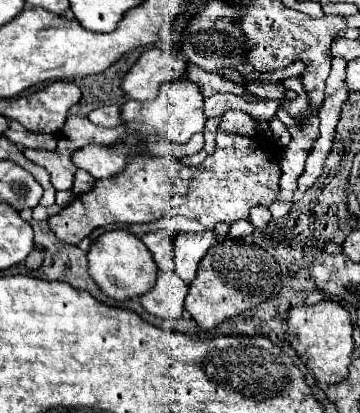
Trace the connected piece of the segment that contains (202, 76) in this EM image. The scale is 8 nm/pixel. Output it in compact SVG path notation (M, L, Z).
M194 64L188 66L188 74L186 74L186 78L190 78L192 82L198 82L198 86L200 86L204 98L210 98L210 96L214 96L214 94L218 94L218 92L232 92L232 94L240 96L249 102L263 100L248 96L246 90L244 90L244 86L240 86L240 84L236 84L236 82L232 82L232 80L226 80L226 78L220 76L220 74L206 72L206 70L202 70L202 68L194 66Z

